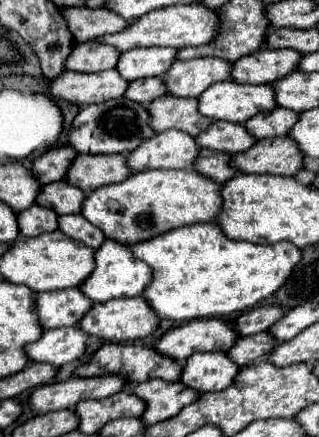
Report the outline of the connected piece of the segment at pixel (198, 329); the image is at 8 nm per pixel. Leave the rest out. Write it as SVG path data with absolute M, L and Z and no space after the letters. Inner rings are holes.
M191 320L183 326L167 330L155 344L155 350L175 362L185 362L195 352L225 352L237 340L231 322L223 320Z

